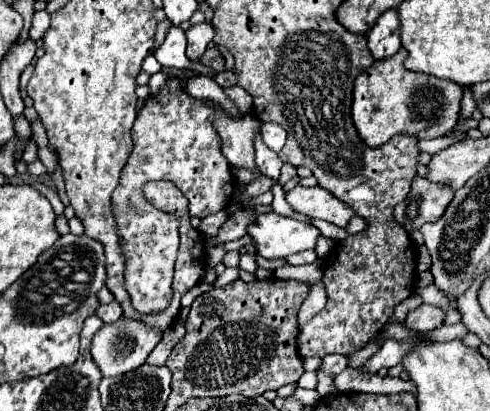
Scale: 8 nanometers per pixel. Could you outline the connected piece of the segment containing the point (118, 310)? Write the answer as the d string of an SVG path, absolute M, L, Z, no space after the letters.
M112 301L112 303L108 303L108 305L100 305L98 311L96 311L96 315L98 315L104 323L114 323L116 319L122 317L122 307L120 307L118 301Z

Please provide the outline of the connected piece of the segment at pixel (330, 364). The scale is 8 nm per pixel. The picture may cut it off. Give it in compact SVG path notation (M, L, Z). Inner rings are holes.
M326 355L320 369L324 369L326 373L342 373L348 367L348 355Z

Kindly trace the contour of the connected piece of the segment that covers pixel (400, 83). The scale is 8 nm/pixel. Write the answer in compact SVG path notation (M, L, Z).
M406 49L394 57L374 61L354 81L352 121L368 147L382 147L396 135L410 135L416 139L436 139L450 135L458 125L462 87L446 79L404 69Z

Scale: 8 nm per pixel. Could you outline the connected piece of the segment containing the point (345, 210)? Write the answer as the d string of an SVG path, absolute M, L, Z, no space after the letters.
M296 185L292 191L286 193L286 201L290 207L302 215L308 215L312 219L324 219L338 227L346 227L350 219L356 215L354 209L340 199L336 199L332 193L328 193L322 187L302 187Z

